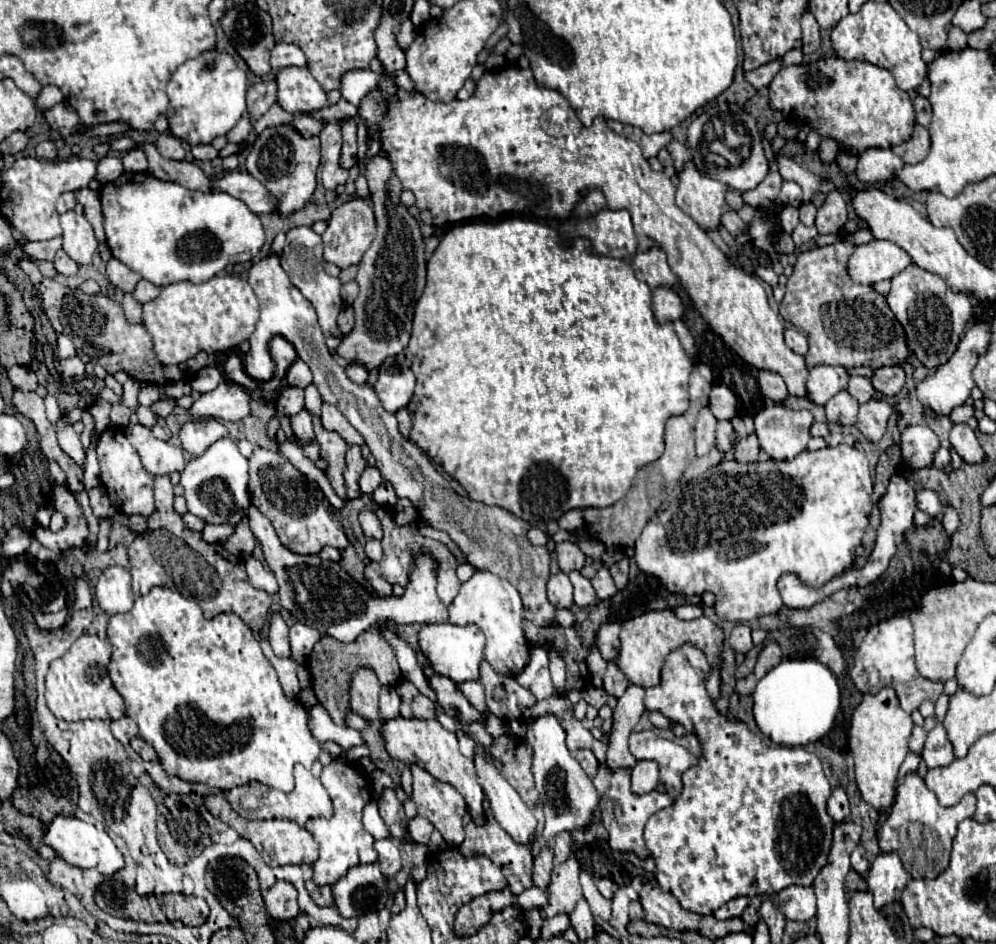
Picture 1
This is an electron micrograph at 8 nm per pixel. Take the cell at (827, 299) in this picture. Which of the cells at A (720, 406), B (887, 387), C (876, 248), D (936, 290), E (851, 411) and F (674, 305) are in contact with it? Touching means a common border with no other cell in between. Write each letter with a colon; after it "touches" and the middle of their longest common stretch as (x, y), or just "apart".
A: apart
B: touches (888, 366)
C: touches (848, 272)
D: touches (899, 324)
E: apart
F: apart

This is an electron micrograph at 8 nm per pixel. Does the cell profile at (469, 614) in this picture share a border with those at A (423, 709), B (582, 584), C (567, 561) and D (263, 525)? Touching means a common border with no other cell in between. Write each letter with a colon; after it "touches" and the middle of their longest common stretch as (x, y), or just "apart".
A: apart
B: apart
C: apart
D: touches (447, 613)

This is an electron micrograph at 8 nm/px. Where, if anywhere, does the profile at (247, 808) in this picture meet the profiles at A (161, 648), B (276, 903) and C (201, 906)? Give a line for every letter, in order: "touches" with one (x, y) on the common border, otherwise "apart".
A: touches (272, 786)
B: apart
C: apart

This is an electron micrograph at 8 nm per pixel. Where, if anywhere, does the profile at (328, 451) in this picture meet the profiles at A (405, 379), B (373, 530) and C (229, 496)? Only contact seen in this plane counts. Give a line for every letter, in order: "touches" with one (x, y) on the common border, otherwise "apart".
A: apart
B: apart
C: apart

